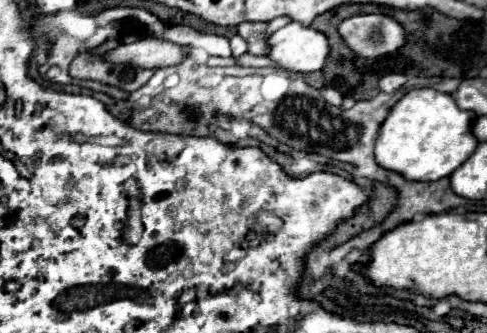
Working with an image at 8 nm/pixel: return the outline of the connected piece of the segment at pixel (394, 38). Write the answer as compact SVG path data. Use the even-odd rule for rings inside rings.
M351 16L339 24L339 34L363 58L379 58L405 44L405 30L389 16Z

